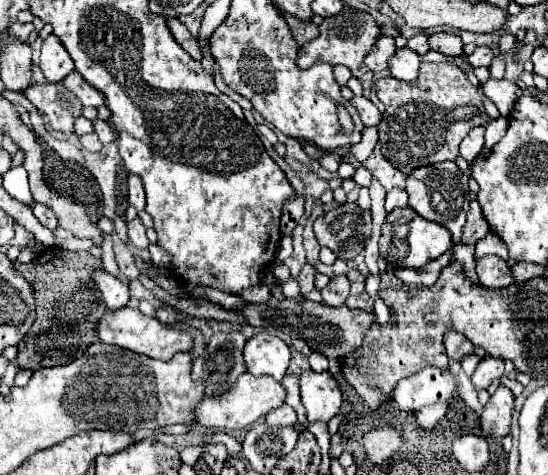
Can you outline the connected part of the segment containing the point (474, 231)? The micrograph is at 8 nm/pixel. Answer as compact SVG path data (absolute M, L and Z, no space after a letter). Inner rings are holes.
M471 201L471 209L467 213L467 223L465 223L461 241L465 241L465 245L475 245L487 233L489 233L489 225L481 213L481 207L477 201Z

